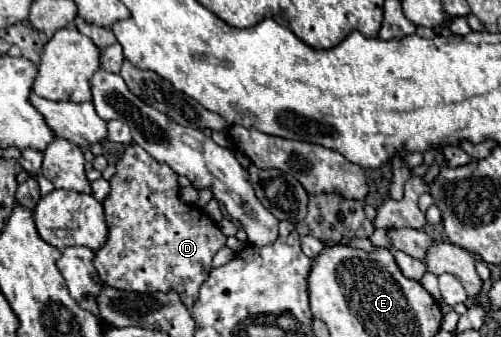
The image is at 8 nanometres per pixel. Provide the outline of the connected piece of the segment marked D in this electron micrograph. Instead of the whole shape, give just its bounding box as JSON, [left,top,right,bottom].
[92,144,226,308]

